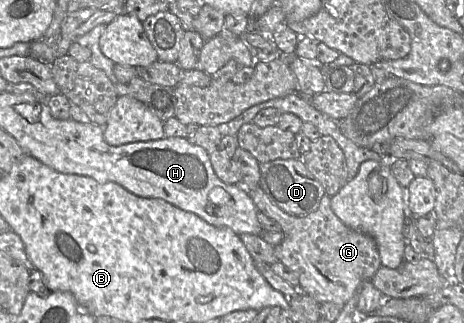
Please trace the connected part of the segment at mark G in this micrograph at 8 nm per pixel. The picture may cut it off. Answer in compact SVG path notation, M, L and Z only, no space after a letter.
M261 187L248 191L248 193L258 210L281 226L283 240L274 248L278 260L298 274L299 284L304 293L319 304L332 302L343 307L357 293L362 283L365 280L370 280L381 268L380 255L375 239L368 234L346 226L331 208L331 196L325 194L315 212L307 216L294 216L275 205Z

